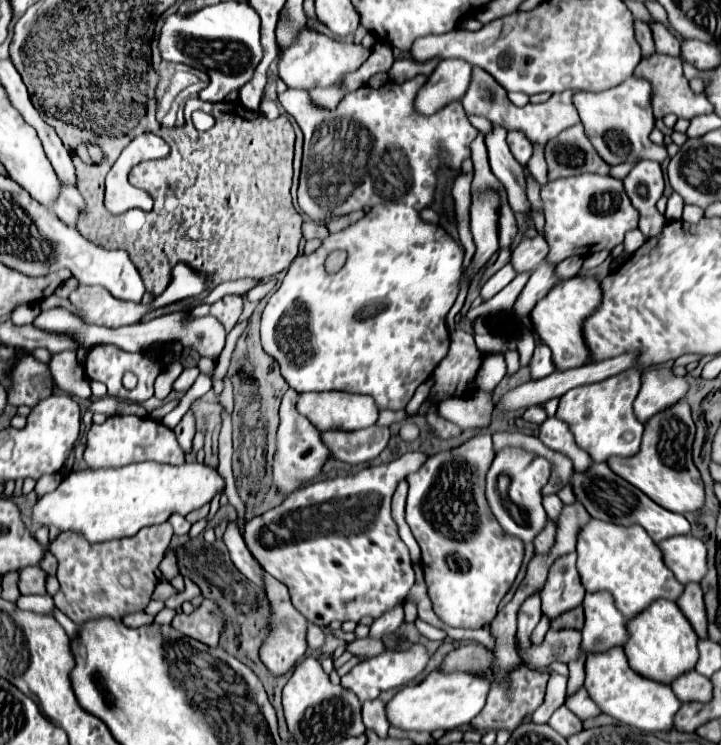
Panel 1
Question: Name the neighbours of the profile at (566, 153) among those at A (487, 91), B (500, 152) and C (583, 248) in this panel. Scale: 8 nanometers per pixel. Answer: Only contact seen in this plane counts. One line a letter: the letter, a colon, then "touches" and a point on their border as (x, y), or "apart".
A: touches (561, 132)
B: apart
C: touches (579, 174)

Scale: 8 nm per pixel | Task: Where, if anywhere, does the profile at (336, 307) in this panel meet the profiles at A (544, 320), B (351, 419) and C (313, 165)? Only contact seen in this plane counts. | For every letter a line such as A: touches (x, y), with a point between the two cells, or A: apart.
A: apart
B: touches (345, 391)
C: touches (393, 201)

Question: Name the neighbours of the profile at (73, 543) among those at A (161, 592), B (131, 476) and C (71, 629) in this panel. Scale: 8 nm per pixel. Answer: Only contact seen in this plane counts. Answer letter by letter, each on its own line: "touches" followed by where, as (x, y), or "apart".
A: touches (154, 589)
B: touches (112, 539)
C: touches (67, 616)

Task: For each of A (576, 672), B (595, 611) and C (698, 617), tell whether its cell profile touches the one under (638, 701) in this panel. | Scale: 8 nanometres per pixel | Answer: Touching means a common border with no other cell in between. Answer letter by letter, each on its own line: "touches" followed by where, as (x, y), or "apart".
A: touches (584, 669)
B: touches (605, 650)
C: apart

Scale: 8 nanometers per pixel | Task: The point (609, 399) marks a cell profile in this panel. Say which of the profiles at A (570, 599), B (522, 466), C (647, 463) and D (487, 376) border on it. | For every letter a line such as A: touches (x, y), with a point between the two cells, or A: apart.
A: apart
B: apart
C: touches (634, 453)
D: apart

